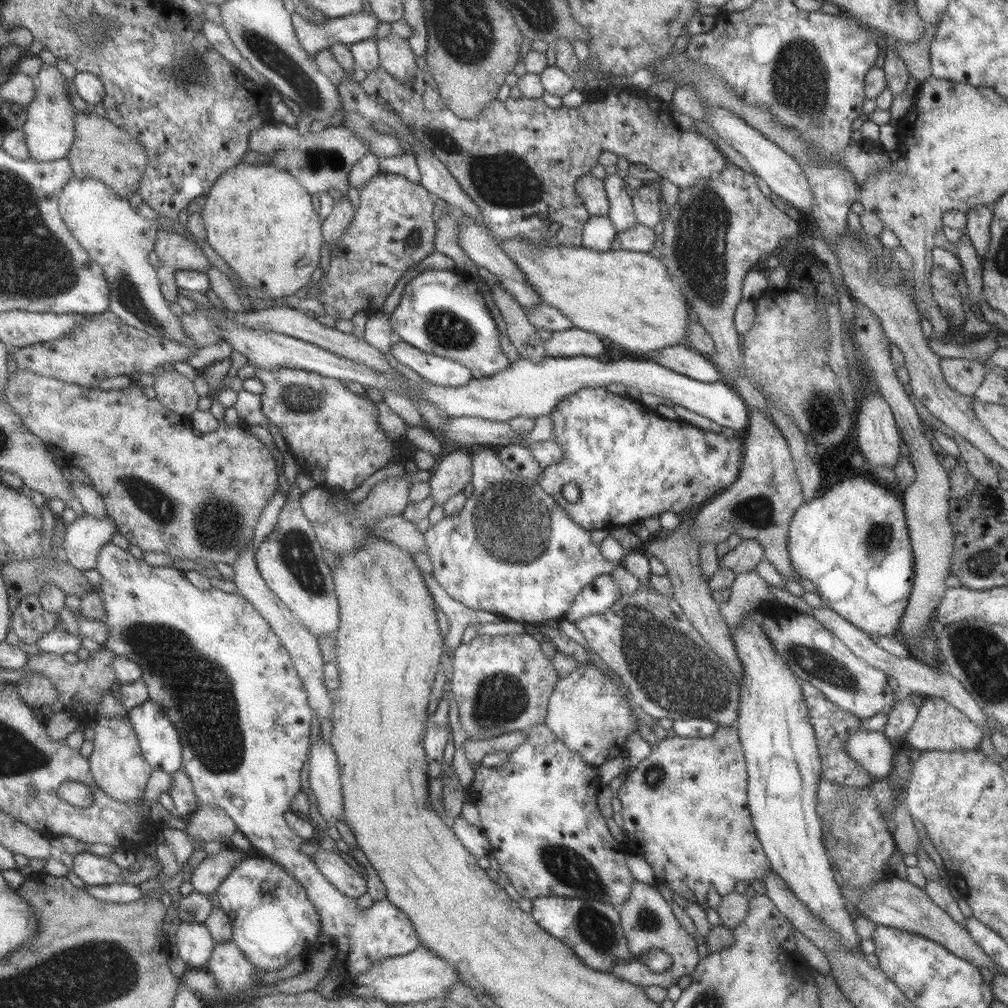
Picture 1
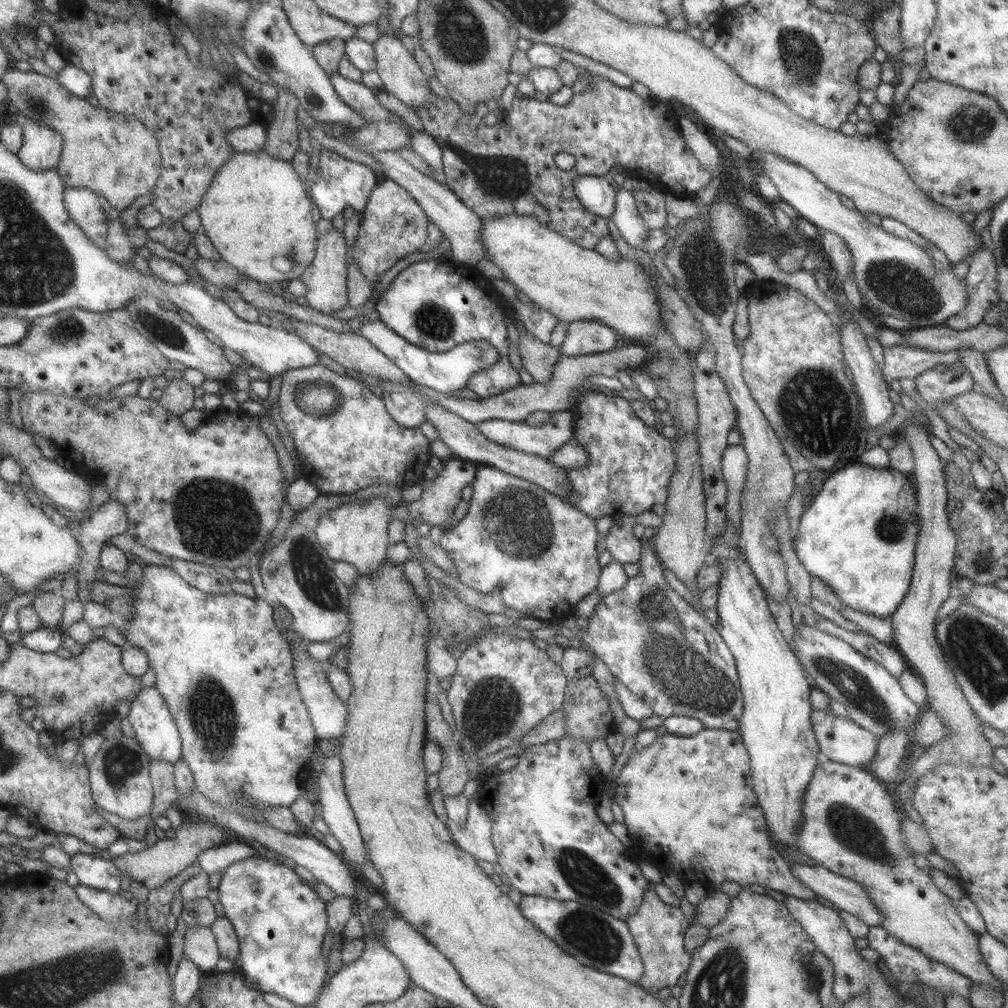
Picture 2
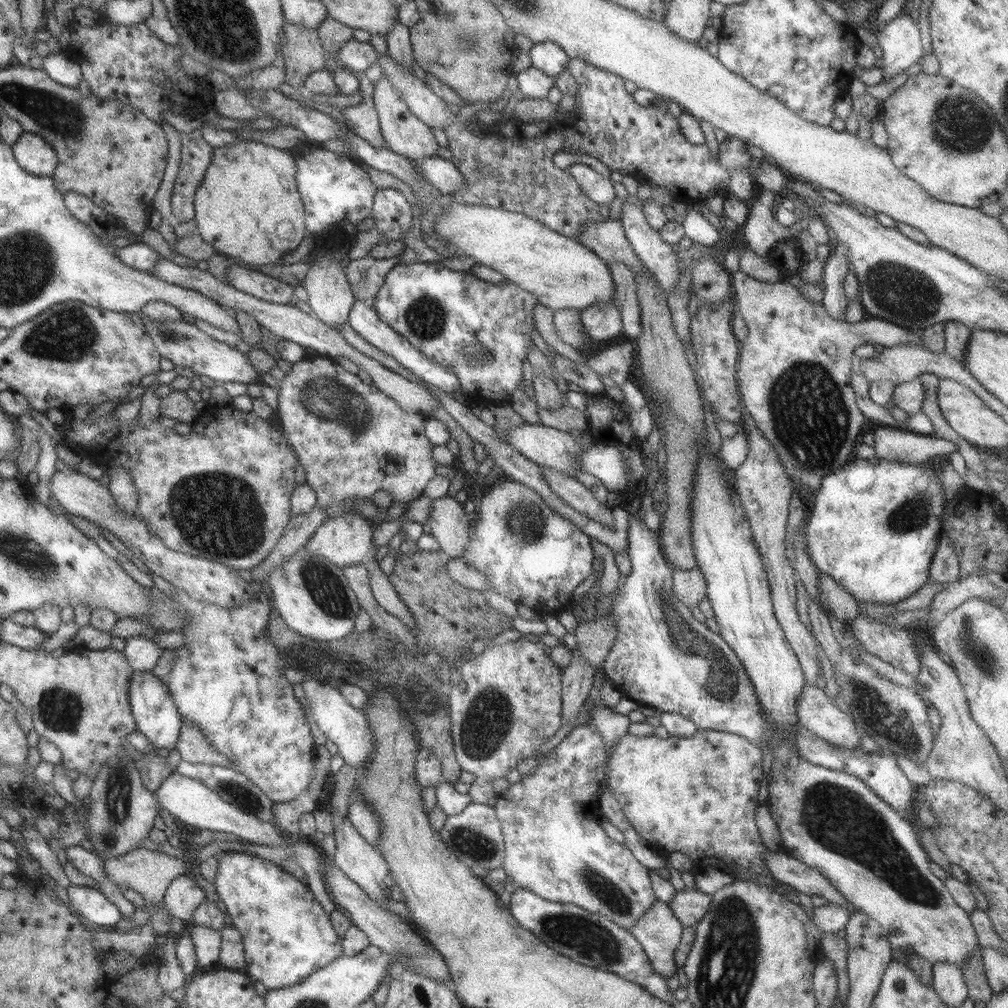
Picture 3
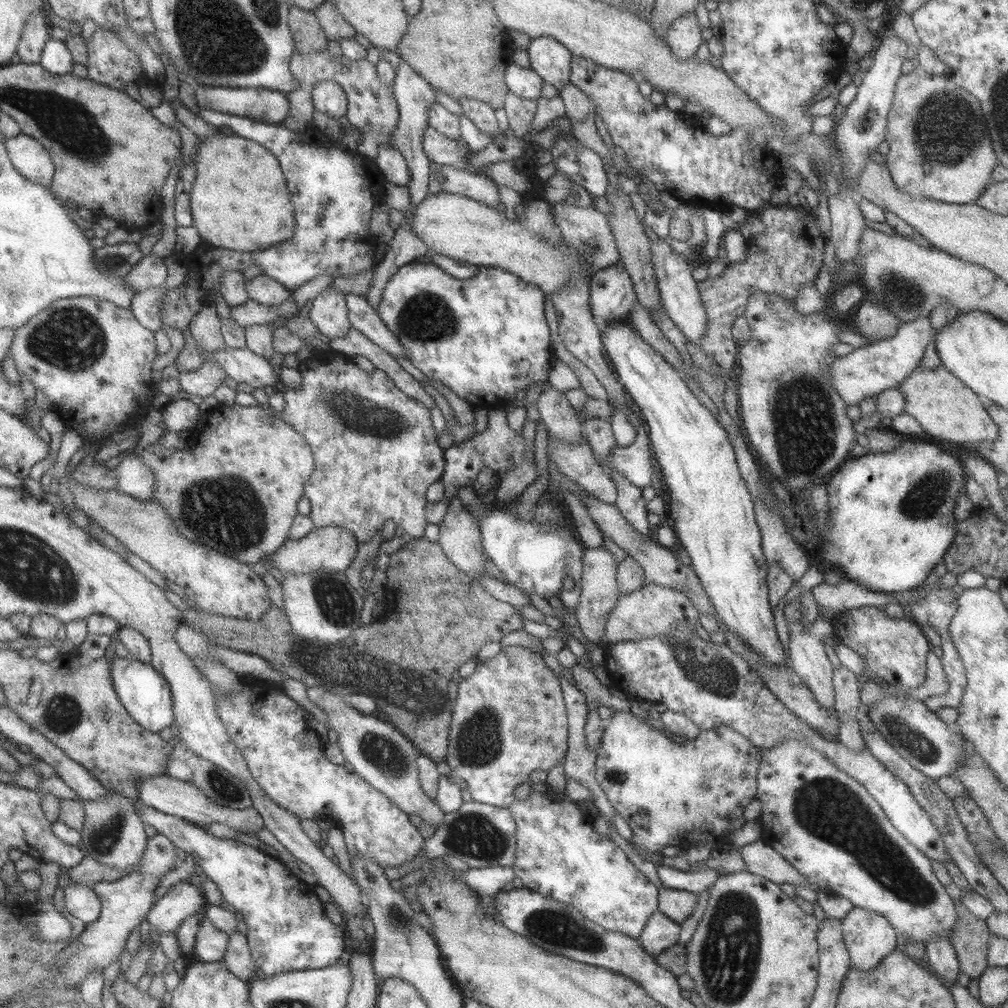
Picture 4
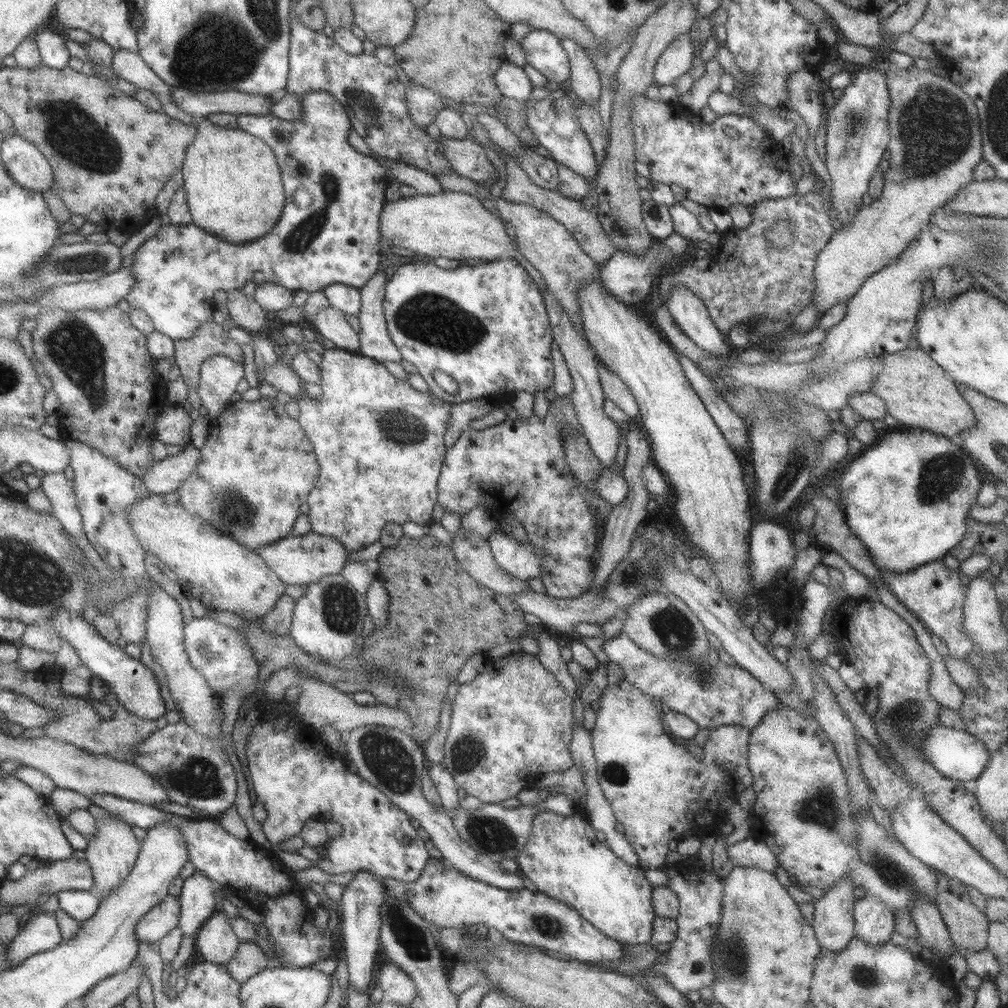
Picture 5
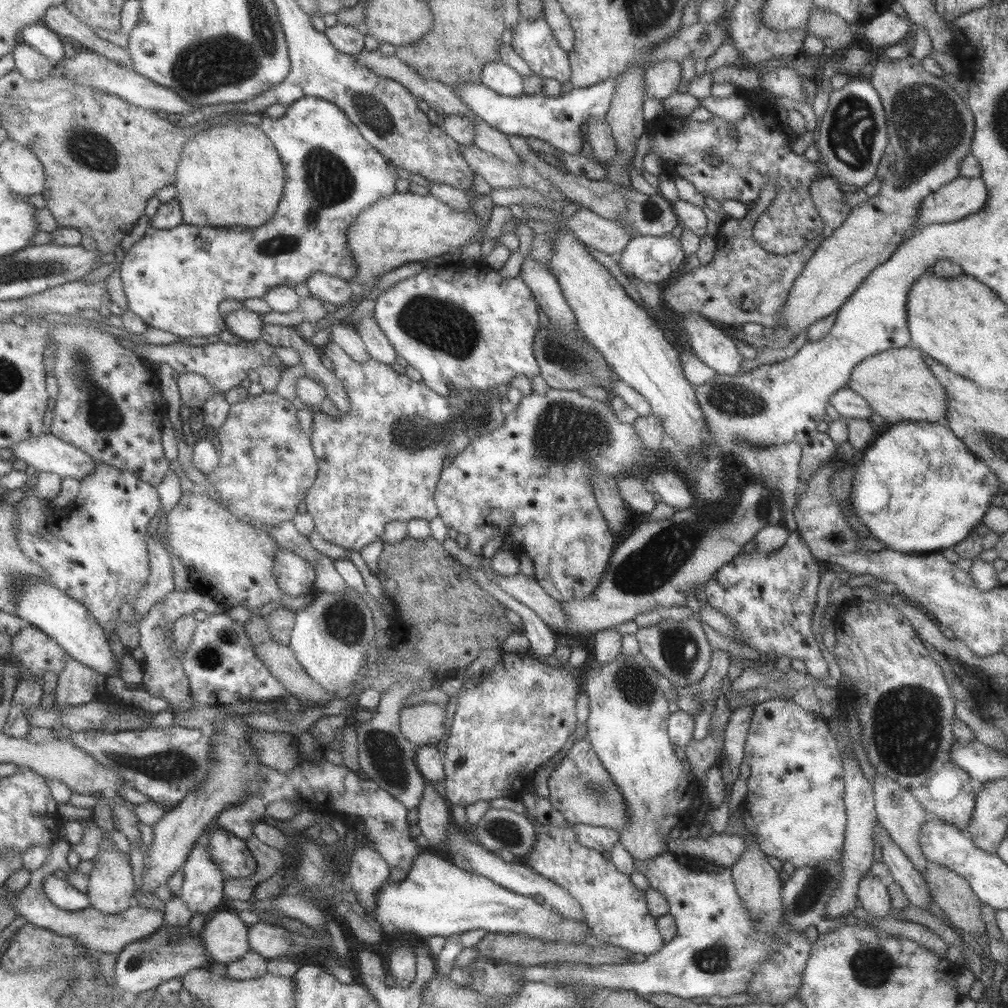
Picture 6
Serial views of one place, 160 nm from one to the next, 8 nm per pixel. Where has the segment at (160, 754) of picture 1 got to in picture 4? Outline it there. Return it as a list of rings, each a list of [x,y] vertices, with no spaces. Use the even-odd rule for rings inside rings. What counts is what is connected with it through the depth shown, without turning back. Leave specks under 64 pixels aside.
[[[113,655],[109,665],[109,676],[119,703],[123,709],[127,710],[129,717],[143,730],[157,734],[162,728],[171,726],[174,719],[169,685],[165,677],[154,670],[149,663]]]

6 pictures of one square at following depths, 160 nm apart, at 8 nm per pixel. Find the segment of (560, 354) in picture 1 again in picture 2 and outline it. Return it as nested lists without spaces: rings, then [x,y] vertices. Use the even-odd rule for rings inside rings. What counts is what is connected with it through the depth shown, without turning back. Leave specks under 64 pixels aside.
[[[574,320],[568,323],[567,336],[558,347],[565,356],[607,352],[617,342],[617,331],[594,320]]]

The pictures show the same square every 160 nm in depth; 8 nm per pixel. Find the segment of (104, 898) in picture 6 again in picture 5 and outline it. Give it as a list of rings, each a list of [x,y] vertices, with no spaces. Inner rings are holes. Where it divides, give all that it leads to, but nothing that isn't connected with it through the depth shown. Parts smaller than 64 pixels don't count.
[[[121,819],[96,820],[96,825],[98,826],[96,833],[87,841],[87,847],[83,853],[93,877],[93,886],[88,891],[100,900],[109,896],[110,892],[119,886],[131,872],[140,845],[135,841],[130,825]]]

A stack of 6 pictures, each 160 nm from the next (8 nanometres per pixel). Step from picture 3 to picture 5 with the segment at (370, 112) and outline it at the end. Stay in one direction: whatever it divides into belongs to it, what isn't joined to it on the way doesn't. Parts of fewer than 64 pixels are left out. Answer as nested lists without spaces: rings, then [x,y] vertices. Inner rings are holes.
[[[388,161],[391,161],[390,168],[392,170],[392,176],[389,176],[389,180],[397,180],[399,184],[408,184],[415,188],[417,193],[425,195],[444,192],[435,177],[427,174],[424,170],[402,162]]]

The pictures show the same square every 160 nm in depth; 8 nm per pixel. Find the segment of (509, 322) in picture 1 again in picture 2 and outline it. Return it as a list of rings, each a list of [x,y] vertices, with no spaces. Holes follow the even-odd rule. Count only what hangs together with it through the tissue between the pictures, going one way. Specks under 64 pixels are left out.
[[[526,329],[525,335],[519,334],[518,352],[522,367],[539,384],[551,379],[553,366],[562,355],[558,347],[539,342]]]

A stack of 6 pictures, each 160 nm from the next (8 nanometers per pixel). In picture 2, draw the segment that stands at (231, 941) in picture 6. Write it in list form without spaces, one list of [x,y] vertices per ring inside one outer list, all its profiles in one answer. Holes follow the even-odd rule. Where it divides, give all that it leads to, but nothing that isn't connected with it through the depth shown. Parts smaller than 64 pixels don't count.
[[[187,927],[184,932],[183,955],[199,970],[213,970],[219,960],[218,946],[210,928]]]

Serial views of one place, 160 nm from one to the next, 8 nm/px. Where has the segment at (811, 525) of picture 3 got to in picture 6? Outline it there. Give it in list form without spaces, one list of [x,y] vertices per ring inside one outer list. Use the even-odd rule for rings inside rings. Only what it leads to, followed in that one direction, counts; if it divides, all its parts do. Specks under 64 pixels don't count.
[[[899,421],[892,423],[885,432],[879,434],[873,444],[867,446],[863,452],[858,454],[857,463],[854,467],[854,475],[850,488],[850,506],[853,513],[859,517],[859,520],[869,529],[871,537],[881,540],[892,554],[903,552],[905,554],[928,554],[937,553],[951,548],[954,544],[963,540],[969,531],[981,523],[983,515],[989,509],[991,498],[999,492],[1000,480],[994,476],[994,472],[979,460],[968,448],[967,445],[954,435],[943,422],[927,421]]]

